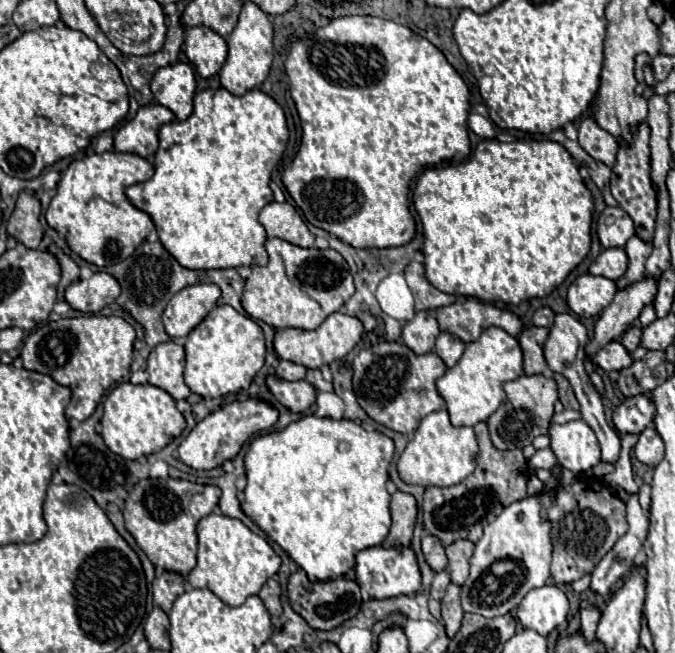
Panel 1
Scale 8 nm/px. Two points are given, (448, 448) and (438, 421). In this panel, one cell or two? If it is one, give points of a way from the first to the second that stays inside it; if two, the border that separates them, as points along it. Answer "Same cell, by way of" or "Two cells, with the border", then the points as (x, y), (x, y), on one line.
Same cell, by way of (437, 433)

